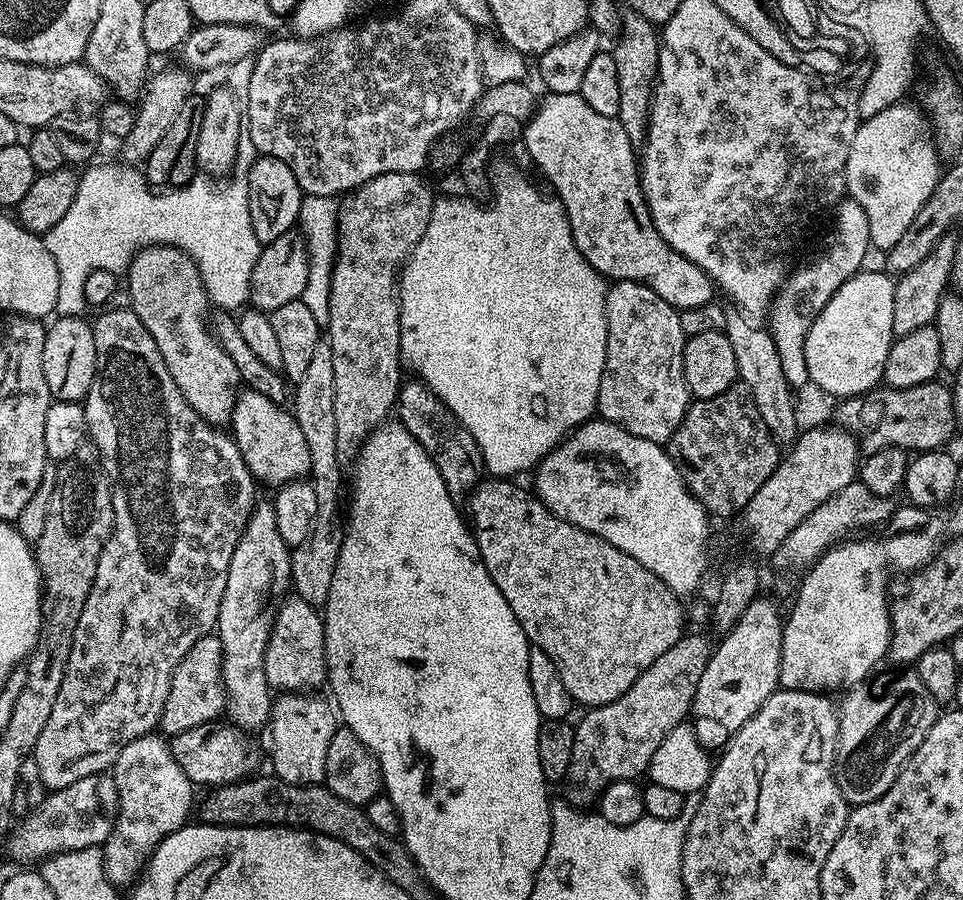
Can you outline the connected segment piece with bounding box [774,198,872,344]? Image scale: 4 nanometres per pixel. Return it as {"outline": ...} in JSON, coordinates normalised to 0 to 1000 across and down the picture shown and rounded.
{"outline":[[[879,220],[867,232],[866,239],[868,239],[868,263],[865,264],[860,281],[853,289],[845,290],[836,302],[827,304],[825,302],[817,312],[813,326],[809,328],[808,333],[809,338],[811,333],[811,338],[804,360],[806,382],[818,382],[818,378],[831,378],[831,356],[846,356],[861,331],[868,326],[870,312],[889,306],[891,300],[898,297],[897,288],[906,276],[903,247],[899,242],[899,233],[895,233],[895,229],[891,229],[889,222]]]}

